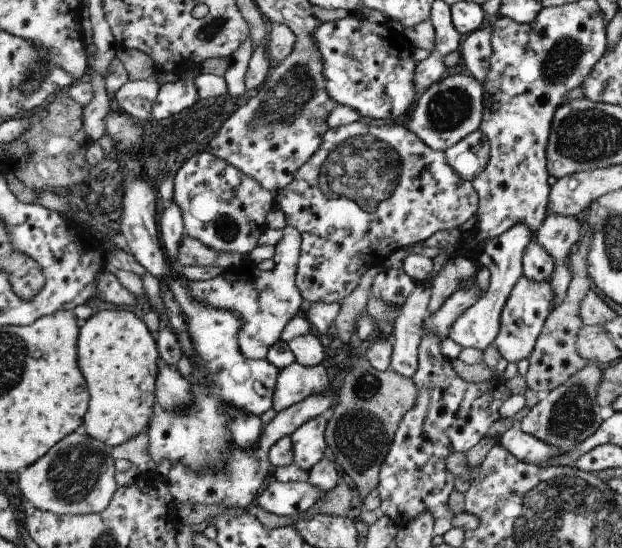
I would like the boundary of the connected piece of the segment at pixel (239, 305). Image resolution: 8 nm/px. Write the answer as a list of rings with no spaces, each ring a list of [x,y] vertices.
[[[287,226],[284,229],[284,238],[276,245],[274,260],[277,266],[271,272],[265,271],[261,264],[256,264],[249,258],[239,267],[225,269],[223,274],[212,280],[188,281],[188,288],[197,300],[219,310],[237,312],[237,316],[243,322],[239,334],[239,348],[245,354],[245,358],[266,359],[269,348],[281,341],[285,326],[295,316],[302,317],[305,313],[305,308],[301,308],[301,304],[305,304],[305,296],[301,288],[297,287],[303,239],[303,234],[297,228]]]

